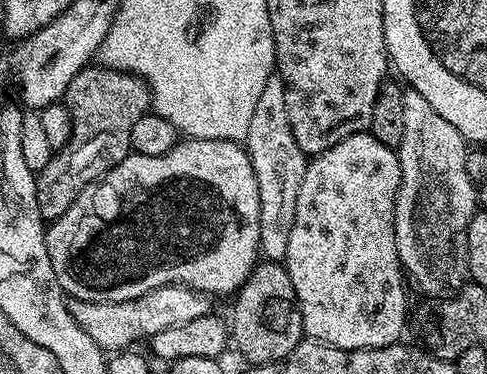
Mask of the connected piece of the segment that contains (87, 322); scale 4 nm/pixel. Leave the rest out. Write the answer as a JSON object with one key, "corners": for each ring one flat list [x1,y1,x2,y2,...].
{"corners":[[167,284,161,288,150,290,136,300,126,302,86,302,72,300,70,307,74,322,94,338,94,342,105,353,111,354,131,349,139,340,151,341,154,334,161,330,170,330,170,326,182,326,182,322,191,322,193,318,209,315,210,297,206,292,195,292,179,284]]}

